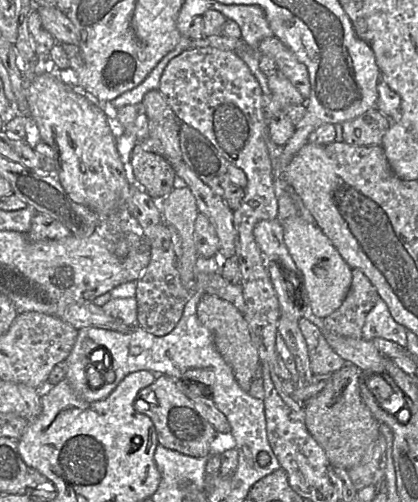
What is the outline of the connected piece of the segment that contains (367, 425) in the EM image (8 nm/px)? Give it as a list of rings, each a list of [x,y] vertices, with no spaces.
[[[346,364],[333,373],[326,386],[304,405],[305,425],[334,467],[350,469],[358,465],[380,436],[379,422],[360,396],[360,369]]]

